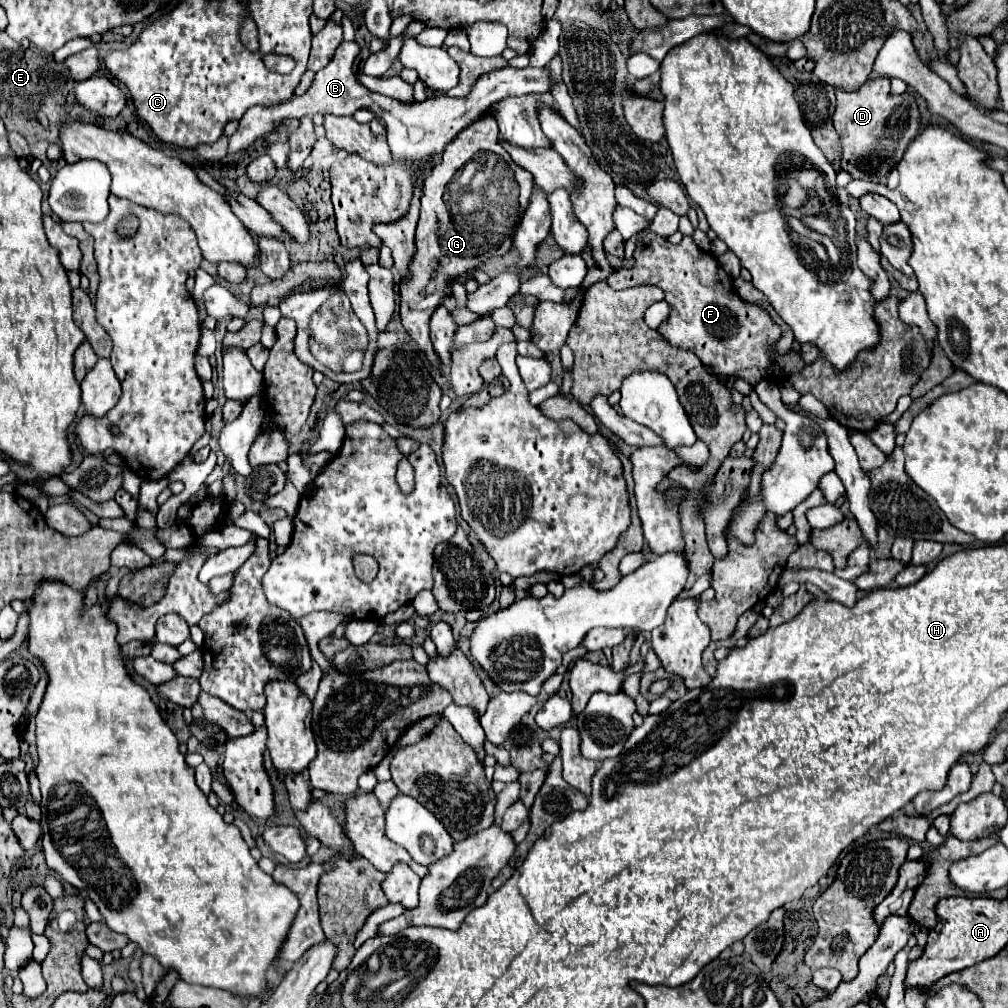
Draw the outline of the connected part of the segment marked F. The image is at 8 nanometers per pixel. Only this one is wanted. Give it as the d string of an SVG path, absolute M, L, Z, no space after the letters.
M646 232L634 252L634 258L634 268L614 270L610 274L610 288L626 290L642 284L660 286L672 306L672 314L658 328L658 332L670 344L692 350L706 366L710 366L718 374L720 380L730 380L732 376L736 376L736 372L746 368L760 368L768 372L772 368L772 354L780 364L780 372L784 378L804 368L800 352L790 350L786 354L778 354L772 350L782 336L782 328L770 318L766 310L756 304L744 302L732 290L732 276L716 262L710 252L698 248L692 236L684 236L680 244L670 244L666 238Z

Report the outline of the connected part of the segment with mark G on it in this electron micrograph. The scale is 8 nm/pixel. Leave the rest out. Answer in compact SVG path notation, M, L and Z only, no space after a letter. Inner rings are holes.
M492 112L482 114L466 130L462 130L446 146L446 150L442 154L442 162L438 166L434 166L432 174L426 178L420 220L418 220L418 228L416 228L416 248L418 250L410 264L412 276L406 282L402 282L402 286L400 286L400 318L402 318L402 326L406 328L406 332L424 350L424 354L432 366L436 366L436 368L442 366L438 362L438 356L434 354L434 348L432 348L432 342L428 336L428 320L436 306L420 306L420 302L426 300L428 296L438 294L438 292L448 296L450 294L448 286L454 278L458 278L458 274L470 272L472 268L490 260L492 256L506 254L512 248L514 230L518 228L520 216L526 212L532 190L534 190L534 178L530 178L530 174L526 170L522 170L518 164L514 164L512 158L508 156L508 152L498 144L498 124L494 122ZM468 160L472 160L476 164L476 170L470 176L462 174L464 170L460 170L460 168L464 168L464 164Z

